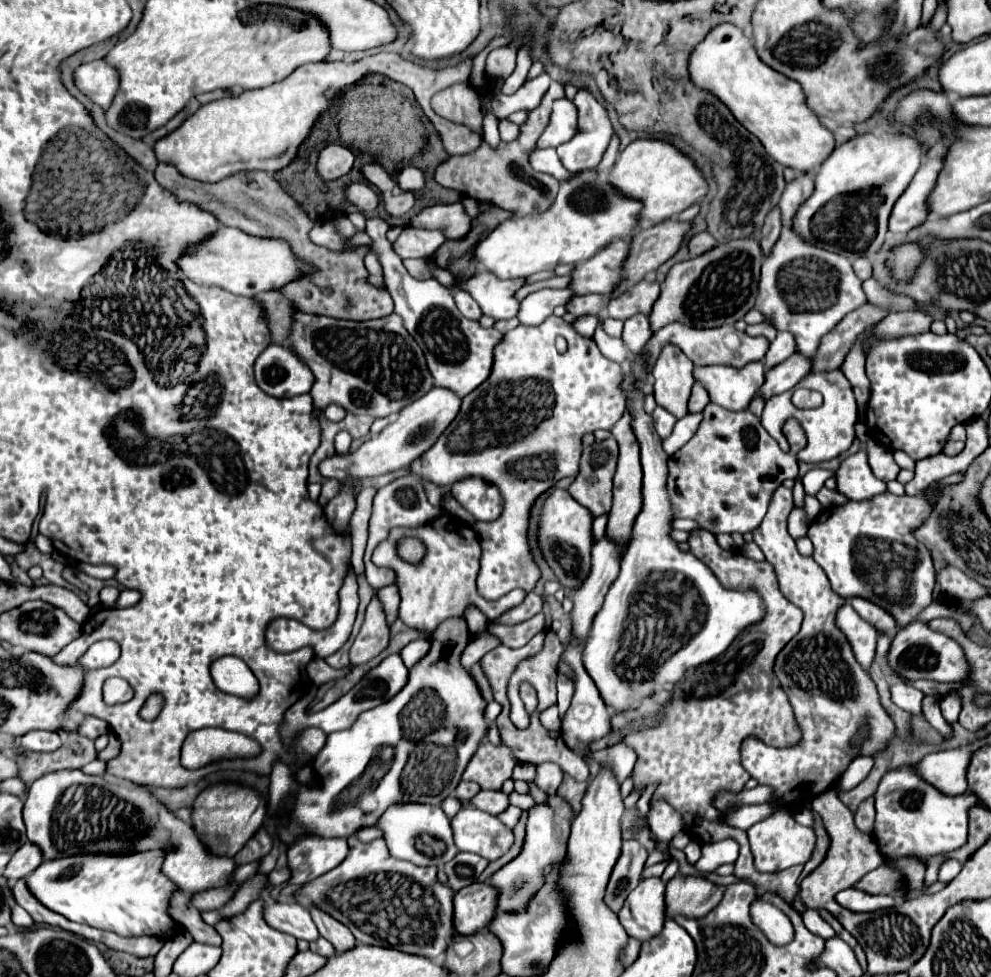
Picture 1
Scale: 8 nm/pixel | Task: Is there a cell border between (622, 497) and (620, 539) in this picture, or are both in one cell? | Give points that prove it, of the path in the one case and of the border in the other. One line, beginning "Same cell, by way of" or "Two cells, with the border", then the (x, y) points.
Same cell, by way of (618, 518)

